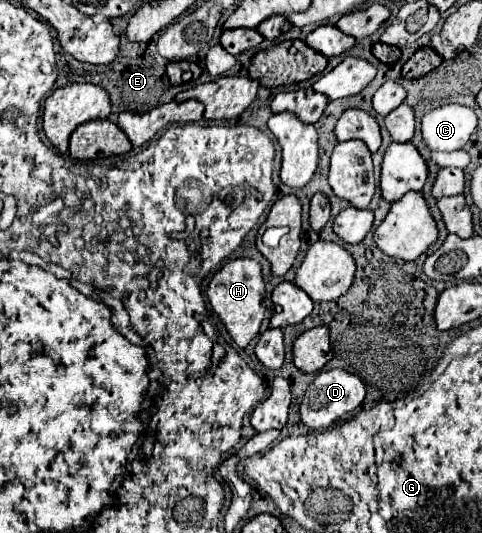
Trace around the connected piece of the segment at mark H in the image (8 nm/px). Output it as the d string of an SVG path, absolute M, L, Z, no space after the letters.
M233 259L225 263L209 281L207 285L207 297L211 309L219 315L221 323L227 327L231 339L237 347L247 347L249 341L257 335L261 321L263 321L263 293L265 283L261 275L261 265L253 259Z

